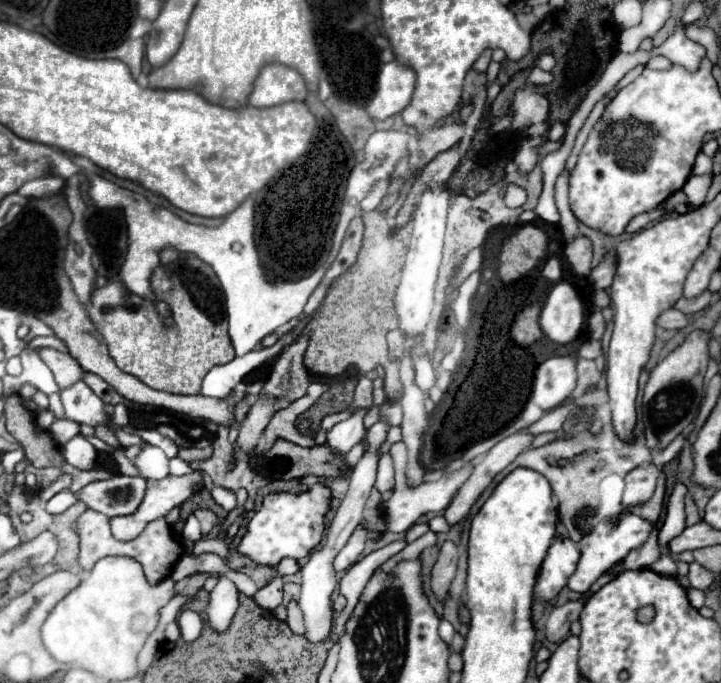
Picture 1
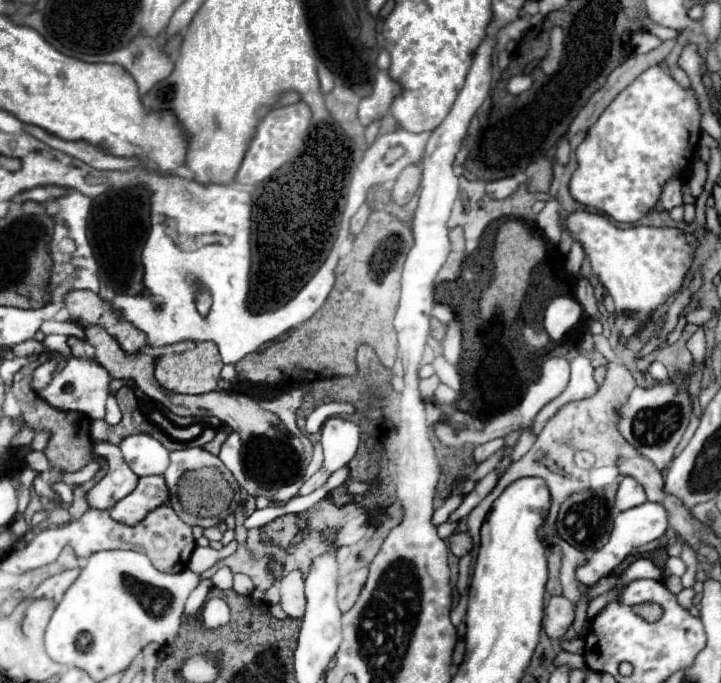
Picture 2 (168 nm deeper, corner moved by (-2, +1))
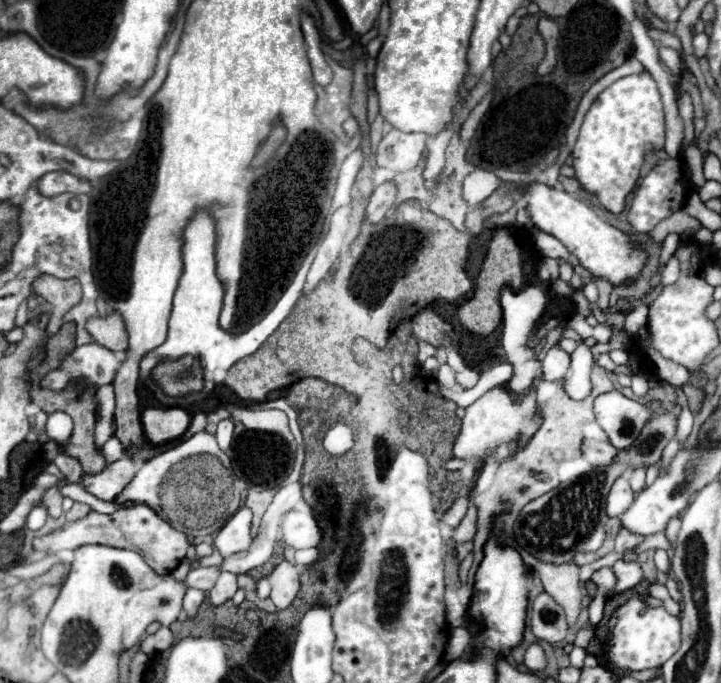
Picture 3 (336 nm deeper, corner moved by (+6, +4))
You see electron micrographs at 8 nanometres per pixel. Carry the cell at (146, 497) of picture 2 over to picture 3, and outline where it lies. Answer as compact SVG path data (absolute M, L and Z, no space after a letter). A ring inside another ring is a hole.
M123 456L121 460L117 460L115 464L107 466L103 472L95 474L95 476L81 476L83 478L83 486L87 492L91 492L93 496L113 502L123 490L125 484L129 484L129 480L133 480L137 472L137 466L131 458Z

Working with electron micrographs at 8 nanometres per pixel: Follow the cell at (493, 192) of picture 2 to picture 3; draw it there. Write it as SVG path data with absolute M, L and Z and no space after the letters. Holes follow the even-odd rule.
M477 168L475 172L471 172L471 174L465 178L463 196L465 196L465 200L469 202L469 206L479 204L479 202L483 202L485 198L489 198L489 196L501 186L501 182L503 182L501 176L497 176L495 172Z

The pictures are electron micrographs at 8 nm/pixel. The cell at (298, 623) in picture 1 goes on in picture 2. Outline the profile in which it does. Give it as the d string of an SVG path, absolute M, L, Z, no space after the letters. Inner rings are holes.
M289 571L279 581L281 589L281 609L289 617L301 617L305 611L305 591L303 591L303 573L301 571Z

